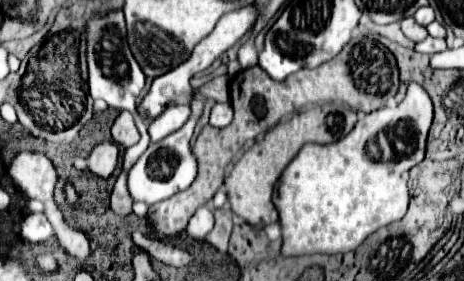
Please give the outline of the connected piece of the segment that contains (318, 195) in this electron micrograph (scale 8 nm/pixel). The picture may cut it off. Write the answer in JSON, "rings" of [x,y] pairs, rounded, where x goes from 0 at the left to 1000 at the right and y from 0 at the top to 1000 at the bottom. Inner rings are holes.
{"rings":[[[888,292],[875,349],[853,384],[819,384],[789,406],[737,498],[698,520],[655,512],[612,598],[591,676],[591,733],[608,804],[608,911],[759,897],[815,811],[866,783],[884,705],[875,662],[879,619],[866,612],[879,612],[909,569],[909,484],[922,484],[931,420],[927,342],[909,306]],[[810,477],[832,477],[836,541],[819,534]]]}

